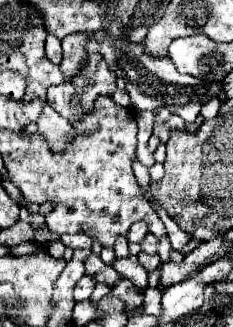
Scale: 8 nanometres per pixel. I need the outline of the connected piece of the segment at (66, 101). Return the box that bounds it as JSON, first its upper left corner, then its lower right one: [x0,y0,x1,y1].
[46,82,74,118]

